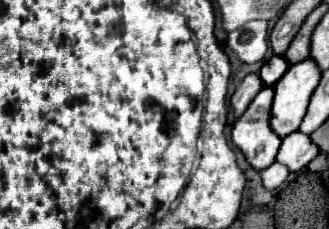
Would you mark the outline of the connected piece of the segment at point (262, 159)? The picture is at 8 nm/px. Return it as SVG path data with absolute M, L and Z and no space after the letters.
M264 86L256 98L250 102L246 112L236 120L232 130L232 142L244 152L246 160L256 168L264 170L278 156L278 146L282 138L270 134L270 102L274 100L274 90Z

